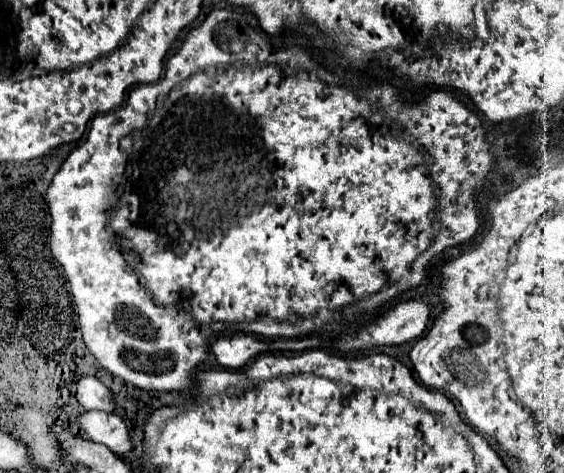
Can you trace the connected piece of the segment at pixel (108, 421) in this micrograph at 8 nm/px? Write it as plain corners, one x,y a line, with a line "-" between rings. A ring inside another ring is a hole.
88,411
80,417
80,427
86,431
86,437
90,441
106,445
116,455
128,455
130,451
134,451
130,427
122,417
114,413

